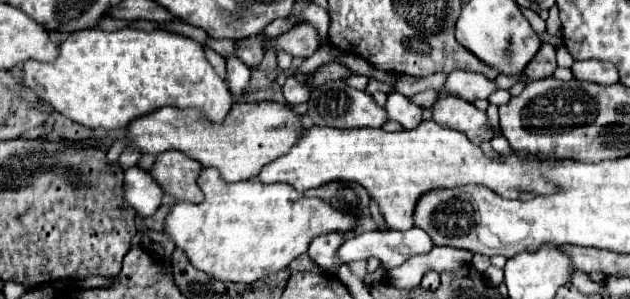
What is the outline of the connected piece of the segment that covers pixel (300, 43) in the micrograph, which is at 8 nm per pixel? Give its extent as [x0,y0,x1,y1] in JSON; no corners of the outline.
[262,22,320,58]

